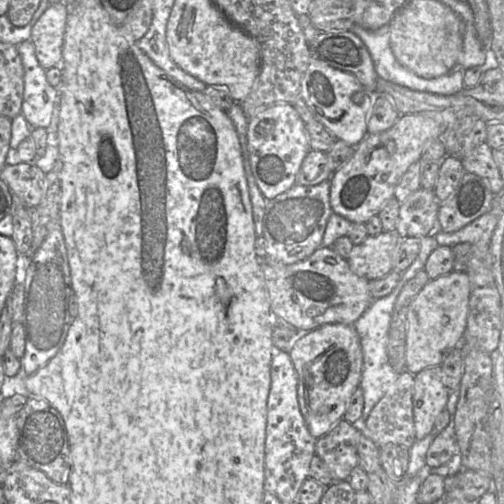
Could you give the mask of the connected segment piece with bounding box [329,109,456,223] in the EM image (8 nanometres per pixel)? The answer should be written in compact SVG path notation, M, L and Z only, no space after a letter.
M452 109L441 112L420 112L400 115L395 124L388 130L365 138L355 147L352 157L330 177L330 205L332 211L353 223L366 223L372 216L378 215L383 205L393 197L394 190L411 164L420 160L422 152L435 139L440 138L456 120Z

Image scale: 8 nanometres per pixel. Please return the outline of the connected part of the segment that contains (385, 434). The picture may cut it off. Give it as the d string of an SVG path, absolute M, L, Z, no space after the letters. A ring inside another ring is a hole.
M408 370L401 373L394 385L373 407L364 427L364 434L378 447L388 444L405 446L410 449L416 441L413 416L414 375Z

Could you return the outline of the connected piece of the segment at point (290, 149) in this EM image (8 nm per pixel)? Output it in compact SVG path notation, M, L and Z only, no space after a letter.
M274 103L262 108L254 116L248 118L247 148L255 182L266 200L275 198L297 183L297 174L305 156L311 149L305 124L293 104L289 103Z

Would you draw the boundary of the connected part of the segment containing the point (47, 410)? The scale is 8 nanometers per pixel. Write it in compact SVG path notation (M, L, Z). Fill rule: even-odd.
M28 397L22 410L16 415L16 422L18 429L16 461L42 471L55 483L68 485L70 478L69 440L60 413L46 400Z

